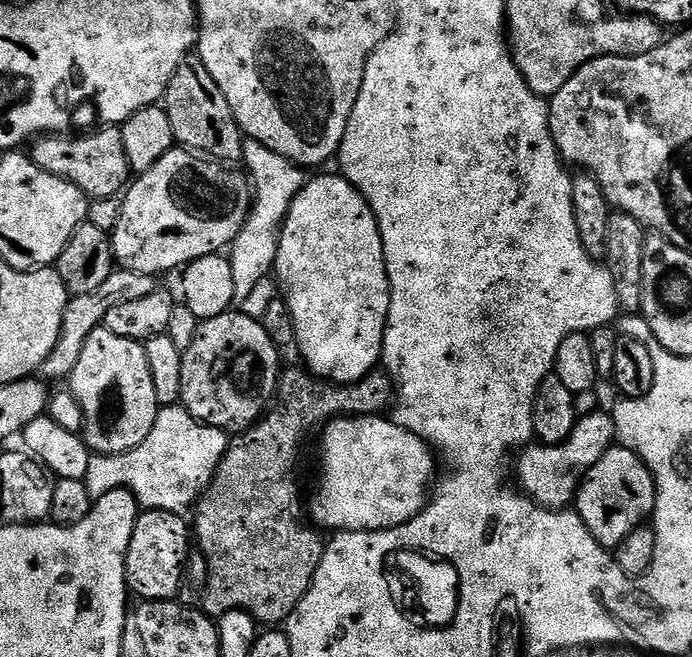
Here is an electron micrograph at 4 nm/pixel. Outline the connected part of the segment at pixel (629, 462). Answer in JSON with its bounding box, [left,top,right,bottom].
[574,446,656,550]

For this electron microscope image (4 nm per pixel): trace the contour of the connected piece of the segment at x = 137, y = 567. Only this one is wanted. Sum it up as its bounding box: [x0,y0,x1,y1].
[126,510,190,601]

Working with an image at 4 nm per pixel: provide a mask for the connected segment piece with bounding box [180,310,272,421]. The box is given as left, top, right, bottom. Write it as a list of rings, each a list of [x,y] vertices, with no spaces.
[[[229,310],[223,312],[222,314],[218,314],[218,318],[210,318],[209,320],[201,320],[200,325],[198,326],[198,334],[194,334],[194,342],[190,342],[190,346],[186,349],[183,349],[182,352],[182,394],[180,395],[180,404],[187,410],[187,412],[196,420],[201,420],[202,418],[206,418],[206,404],[208,404],[208,370],[210,370],[210,360],[216,360],[218,358],[218,352],[222,352],[222,348],[224,346],[256,346],[256,350],[258,350],[258,344],[260,342],[270,342],[272,339],[270,338],[270,334],[266,334],[266,330],[264,329],[263,323],[259,319],[256,320],[252,316],[247,316],[244,312],[236,312],[237,310]]]

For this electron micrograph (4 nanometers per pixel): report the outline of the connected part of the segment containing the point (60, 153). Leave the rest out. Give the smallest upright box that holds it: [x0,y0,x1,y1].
[31,126,130,200]

